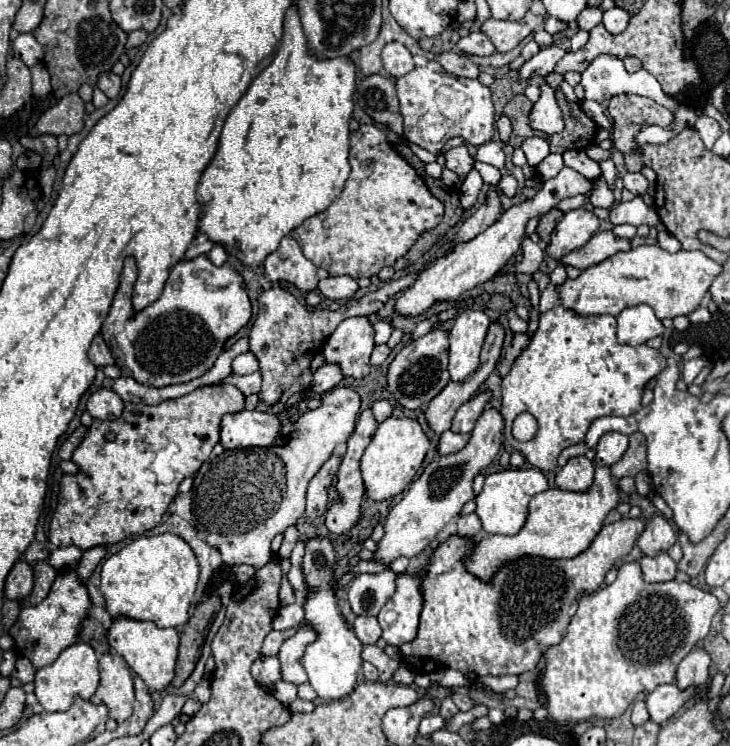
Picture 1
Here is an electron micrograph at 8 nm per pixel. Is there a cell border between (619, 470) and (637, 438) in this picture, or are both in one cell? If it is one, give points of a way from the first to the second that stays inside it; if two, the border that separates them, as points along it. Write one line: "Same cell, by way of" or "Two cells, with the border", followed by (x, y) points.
Same cell, by way of (632, 455)

